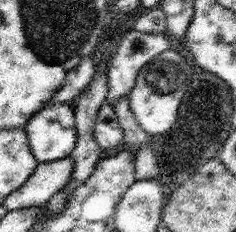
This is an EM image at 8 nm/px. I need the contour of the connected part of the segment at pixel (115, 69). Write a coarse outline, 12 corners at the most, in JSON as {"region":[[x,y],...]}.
{"region":[[133,29],[107,67],[107,103],[130,94],[139,71],[169,49],[167,32]]}

